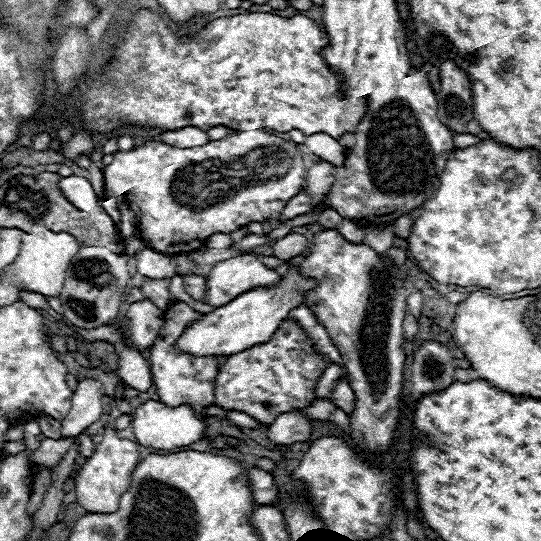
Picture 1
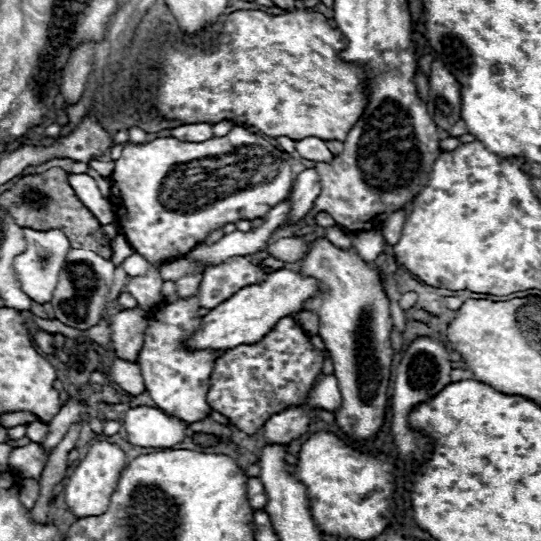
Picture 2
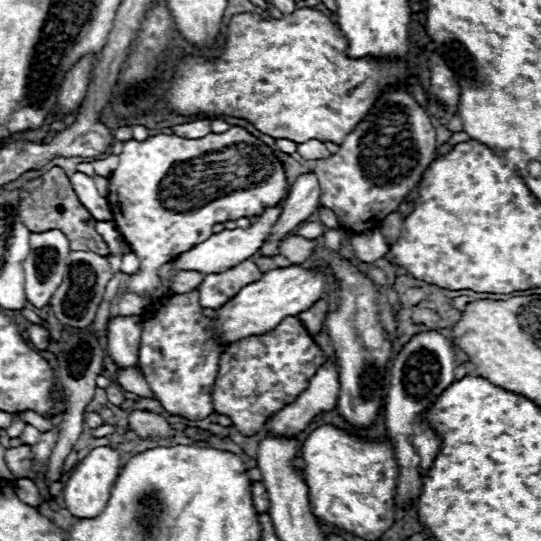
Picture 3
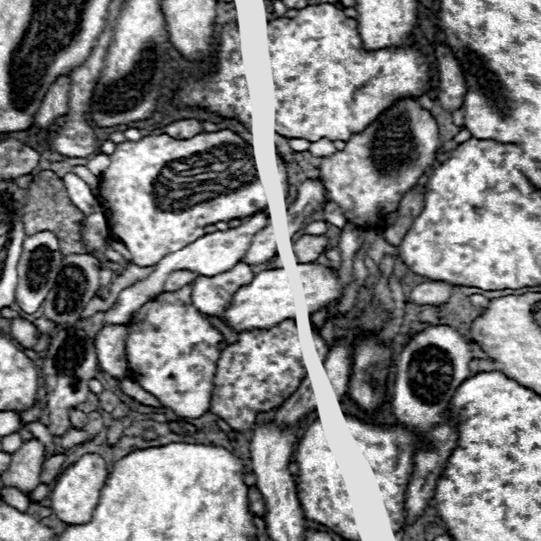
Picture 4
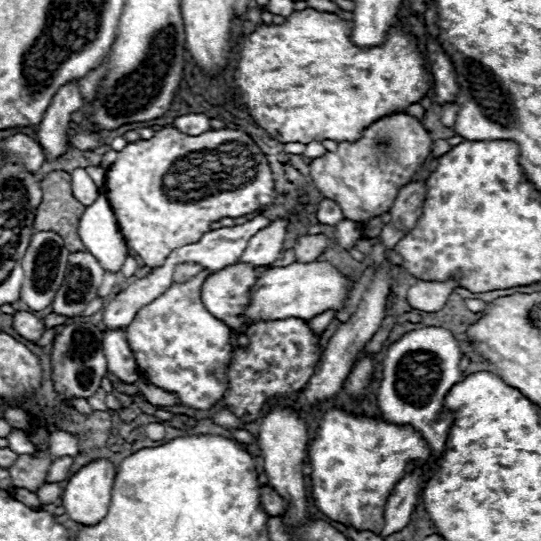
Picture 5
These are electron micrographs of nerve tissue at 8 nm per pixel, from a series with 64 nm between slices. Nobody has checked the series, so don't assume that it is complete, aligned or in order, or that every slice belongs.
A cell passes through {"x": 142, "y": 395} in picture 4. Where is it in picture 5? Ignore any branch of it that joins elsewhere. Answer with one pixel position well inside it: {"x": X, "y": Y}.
{"x": 158, "y": 397}

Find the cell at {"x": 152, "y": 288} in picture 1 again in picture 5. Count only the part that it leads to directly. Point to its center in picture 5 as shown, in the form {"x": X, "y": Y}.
{"x": 238, "y": 181}

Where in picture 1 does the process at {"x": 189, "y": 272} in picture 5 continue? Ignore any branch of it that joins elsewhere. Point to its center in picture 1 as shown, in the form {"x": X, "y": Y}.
{"x": 194, "y": 286}

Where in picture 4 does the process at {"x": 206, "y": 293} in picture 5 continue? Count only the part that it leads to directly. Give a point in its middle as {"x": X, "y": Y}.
{"x": 211, "y": 295}

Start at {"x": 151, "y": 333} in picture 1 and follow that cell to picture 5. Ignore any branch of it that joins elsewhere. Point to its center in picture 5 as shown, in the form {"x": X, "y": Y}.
{"x": 121, "y": 362}

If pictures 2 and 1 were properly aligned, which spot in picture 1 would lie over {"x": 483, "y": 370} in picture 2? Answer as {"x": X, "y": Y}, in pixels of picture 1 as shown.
{"x": 492, "y": 367}

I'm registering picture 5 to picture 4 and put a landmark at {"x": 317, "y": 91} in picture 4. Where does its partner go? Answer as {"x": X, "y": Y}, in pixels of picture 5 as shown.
{"x": 305, "y": 94}

